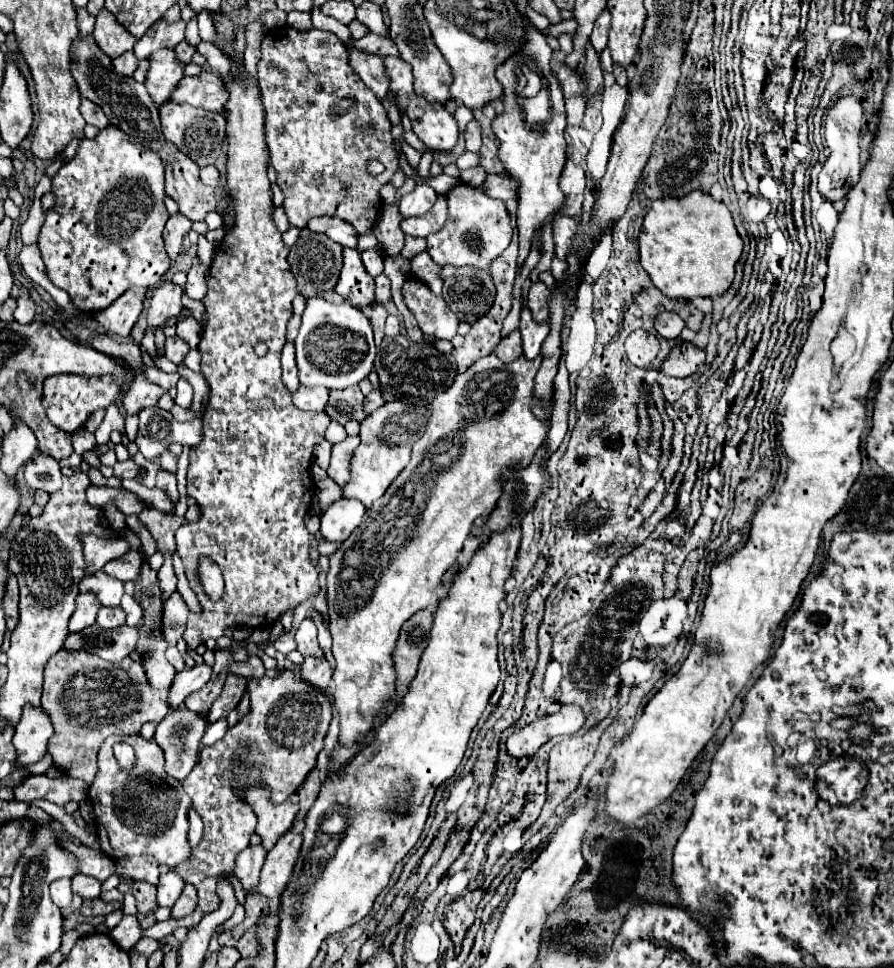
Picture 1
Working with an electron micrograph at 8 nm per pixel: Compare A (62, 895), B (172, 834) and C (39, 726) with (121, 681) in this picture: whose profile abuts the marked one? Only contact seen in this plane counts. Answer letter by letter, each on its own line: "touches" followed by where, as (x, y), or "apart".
A: apart
B: touches (99, 749)
C: touches (52, 725)

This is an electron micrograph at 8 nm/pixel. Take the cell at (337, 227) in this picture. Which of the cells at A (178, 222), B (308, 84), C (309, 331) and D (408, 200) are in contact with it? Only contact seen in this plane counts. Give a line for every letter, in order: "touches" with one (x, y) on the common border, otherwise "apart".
A: apart
B: touches (337, 218)
C: apart
D: apart

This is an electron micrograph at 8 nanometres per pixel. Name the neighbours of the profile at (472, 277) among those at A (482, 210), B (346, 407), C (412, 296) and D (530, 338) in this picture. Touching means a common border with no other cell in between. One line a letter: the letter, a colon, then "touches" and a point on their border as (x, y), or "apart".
A: touches (473, 266)
B: apart
C: touches (450, 308)
D: apart

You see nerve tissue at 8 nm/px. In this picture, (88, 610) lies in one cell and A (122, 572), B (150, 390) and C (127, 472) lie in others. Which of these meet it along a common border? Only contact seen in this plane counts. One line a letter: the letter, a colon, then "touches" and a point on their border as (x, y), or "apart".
A: apart
B: apart
C: apart

